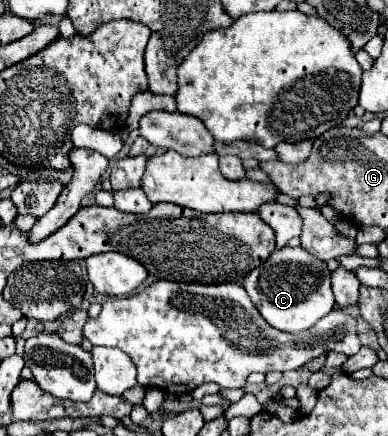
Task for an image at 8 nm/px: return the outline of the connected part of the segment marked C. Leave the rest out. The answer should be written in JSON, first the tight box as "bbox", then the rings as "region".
{"bbox":[244,246,334,334],"region":[[[286,246],[284,250],[274,250],[264,264],[244,278],[244,288],[262,318],[272,328],[290,334],[312,328],[334,308],[328,268],[324,262],[318,262],[318,258],[312,258],[304,248]]]}

